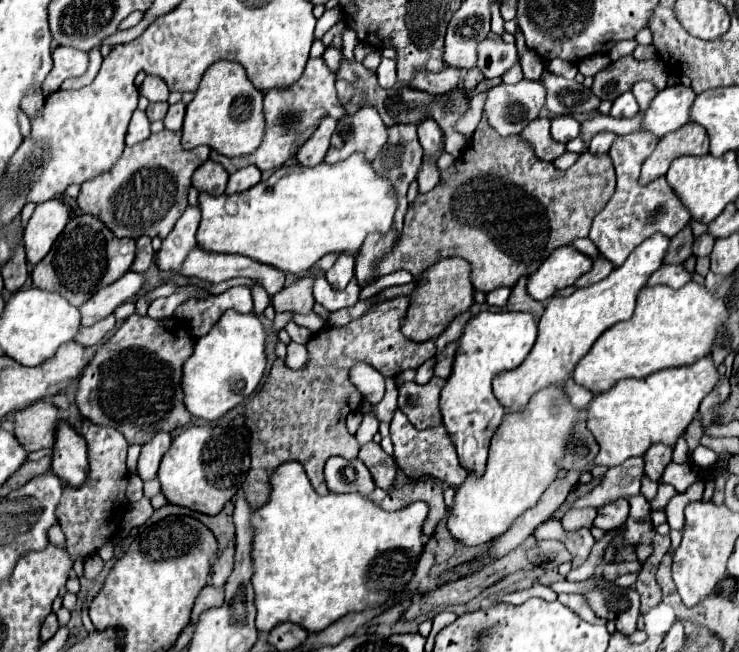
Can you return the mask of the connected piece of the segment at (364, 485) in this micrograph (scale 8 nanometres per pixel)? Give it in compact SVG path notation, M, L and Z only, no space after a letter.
M333 456L325 464L325 480L331 492L359 492L371 494L375 490L375 482L371 472L359 458L345 460L341 456Z

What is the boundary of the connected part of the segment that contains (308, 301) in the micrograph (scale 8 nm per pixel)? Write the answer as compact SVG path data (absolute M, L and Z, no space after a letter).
M305 276L299 278L295 284L287 286L285 290L281 290L277 296L273 296L273 306L276 313L299 312L299 314L307 314L313 310L313 276Z

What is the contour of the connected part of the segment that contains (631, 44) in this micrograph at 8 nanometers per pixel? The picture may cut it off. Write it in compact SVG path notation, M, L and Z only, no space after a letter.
M635 40L619 42L619 44L615 44L613 50L609 52L609 58L611 58L611 60L617 60L617 58L621 58L621 56L625 56L625 54L631 54L635 48L637 48L637 42L635 42Z

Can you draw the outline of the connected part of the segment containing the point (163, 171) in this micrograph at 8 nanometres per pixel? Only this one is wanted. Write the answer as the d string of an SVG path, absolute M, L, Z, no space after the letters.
M161 130L159 134L151 134L147 140L135 146L125 146L121 158L113 164L111 170L81 184L81 192L77 196L79 208L85 214L99 218L117 238L139 238L143 234L149 238L155 236L165 238L171 232L177 218L187 208L187 190L191 186L193 172L209 158L211 152L209 146L197 146L193 150L185 150L179 140L181 140L181 132Z

